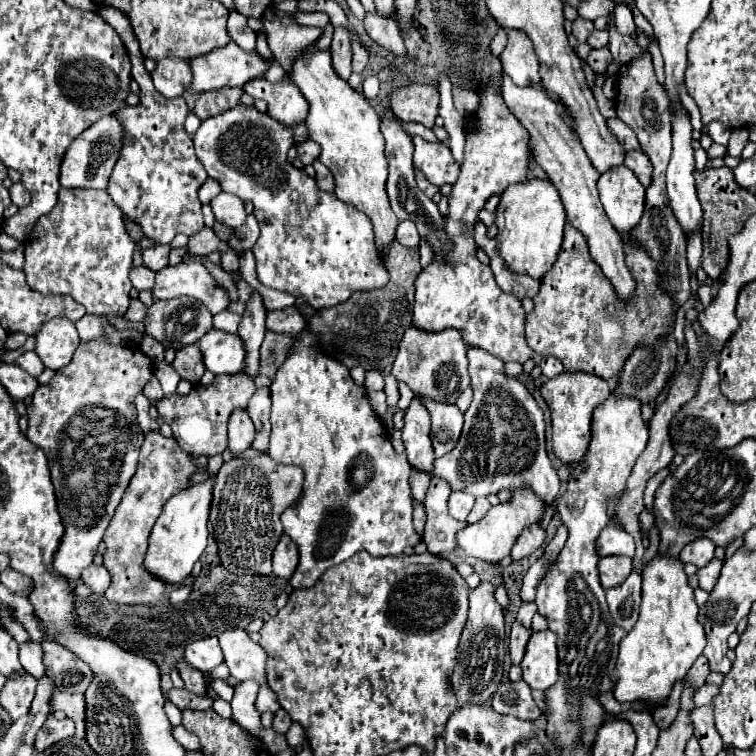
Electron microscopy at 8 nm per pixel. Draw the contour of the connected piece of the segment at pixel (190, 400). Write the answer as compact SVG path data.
M245 373L235 375L221 375L215 377L211 385L195 385L189 395L179 397L171 395L157 403L159 415L165 423L173 429L173 437L177 439L179 447L193 457L217 455L223 453L227 447L227 419L235 409L245 409L251 395L255 393L255 383Z

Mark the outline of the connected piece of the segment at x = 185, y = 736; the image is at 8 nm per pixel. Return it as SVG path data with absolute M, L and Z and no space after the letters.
M173 727L173 737L187 749L187 751L201 751L201 743L193 733L189 733L185 727Z

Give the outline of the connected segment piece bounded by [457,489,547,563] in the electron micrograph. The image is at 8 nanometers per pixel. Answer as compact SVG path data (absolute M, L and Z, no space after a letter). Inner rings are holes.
M515 489L509 503L499 503L499 505L491 507L489 513L481 521L467 525L457 535L459 549L463 549L467 555L471 555L475 559L481 559L487 563L499 563L503 557L507 557L511 553L511 547L517 541L517 537L521 535L521 531L541 519L545 507L547 505L531 489Z

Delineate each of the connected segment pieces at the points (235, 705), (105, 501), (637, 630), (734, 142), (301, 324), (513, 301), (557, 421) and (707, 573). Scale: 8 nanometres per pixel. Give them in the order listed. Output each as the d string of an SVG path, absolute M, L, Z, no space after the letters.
M239 681L235 685L235 695L231 699L231 709L233 709L233 721L239 723L247 733L259 735L261 725L261 715L255 709L255 697L259 691L257 681Z
M105 339L81 343L75 349L75 355L71 357L71 363L65 365L65 369L55 371L55 377L49 385L41 385L33 393L33 401L27 407L27 439L33 441L37 447L41 447L49 459L51 469L51 481L55 485L57 495L57 509L65 525L65 537L61 541L61 547L55 555L53 567L57 573L69 577L71 583L75 583L81 575L81 571L93 563L93 557L97 553L97 547L103 539L103 533L121 503L123 491L127 489L135 469L137 469L137 457L139 449L143 445L143 431L137 431L137 413L133 399L145 383L151 379L151 359L147 359L139 346L123 347L123 345L111 345Z
M655 557L649 565L643 567L643 603L639 621L635 627L621 639L619 643L619 657L617 665L613 669L613 695L619 703L631 703L631 701L643 701L651 707L661 707L667 703L673 685L679 679L685 679L687 671L695 663L695 659L701 655L705 647L705 631L703 625L697 621L699 607L693 599L693 589L687 585L687 575L683 571L683 563L679 557Z
M733 129L731 137L729 137L729 145L727 145L727 155L731 157L741 157L743 147L747 145L747 129Z
M285 307L279 311L267 311L267 329L277 333L301 333L305 329L305 319L295 307Z
M489 87L479 91L479 95L481 107L477 113L473 113L479 129L467 133L465 161L461 165L459 179L447 197L449 213L445 215L445 233L449 241L453 241L453 249L449 249L449 253L435 255L431 265L417 277L413 325L425 331L455 327L461 331L463 341L469 347L485 349L501 361L525 363L527 359L535 357L525 341L525 311L515 295L501 291L501 287L495 283L493 271L479 263L475 255L477 245L473 241L473 225L477 223L479 211L491 195L505 191L511 183L527 179L527 165L531 161L531 151L527 145L529 133L507 109L499 91Z
M563 371L559 377L553 377L543 383L539 389L541 397L545 399L549 413L551 413L551 447L553 453L563 463L577 463L587 453L589 441L591 441L591 415L593 409L603 403L611 395L609 381L591 375L591 373L569 373Z
M711 559L705 567L697 569L697 577L699 577L699 587L705 589L707 593L713 591L715 583L717 583L717 577L719 577L719 571L723 567L723 561L719 559Z

